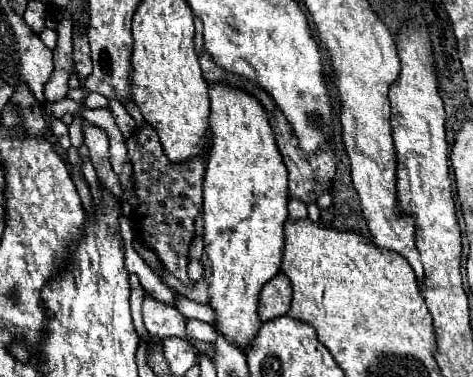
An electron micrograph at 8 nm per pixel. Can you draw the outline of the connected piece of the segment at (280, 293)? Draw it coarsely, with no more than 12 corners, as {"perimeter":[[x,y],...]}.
{"perimeter":[[277,274],[261,288],[257,314],[265,322],[287,314],[291,282]]}

